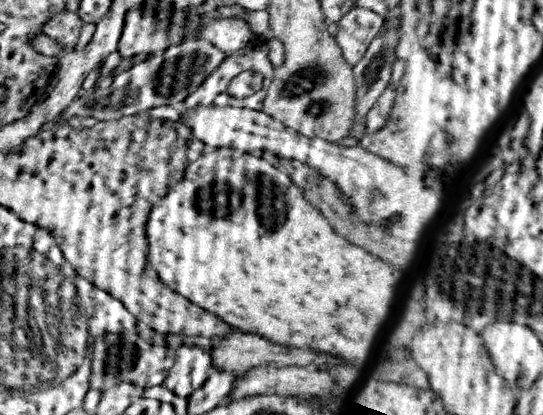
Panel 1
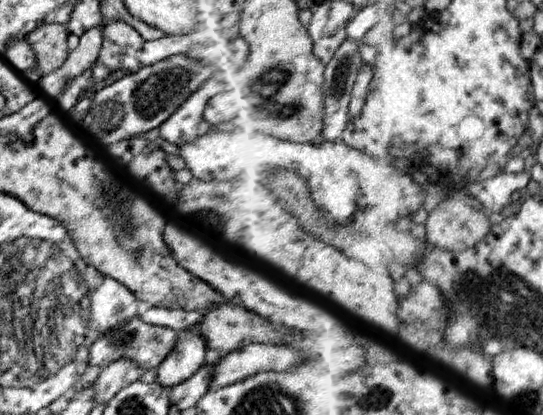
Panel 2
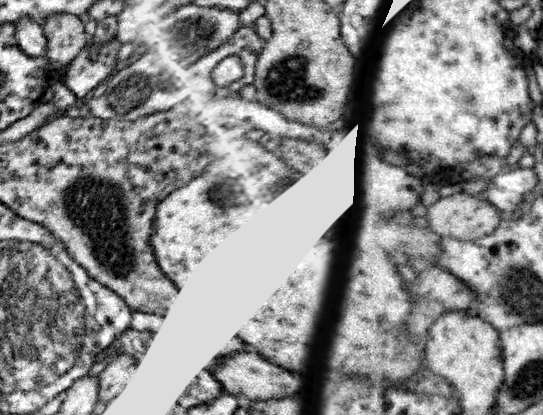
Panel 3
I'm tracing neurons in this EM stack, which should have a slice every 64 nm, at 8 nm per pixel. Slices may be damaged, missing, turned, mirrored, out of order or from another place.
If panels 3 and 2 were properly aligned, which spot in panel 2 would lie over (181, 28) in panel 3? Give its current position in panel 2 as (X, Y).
(172, 72)

